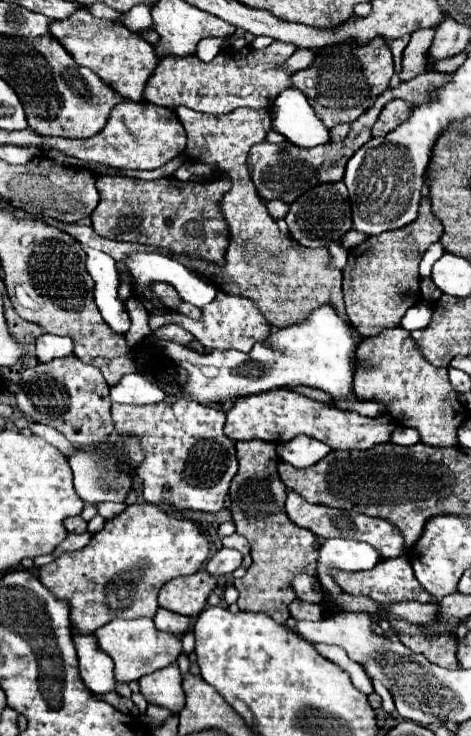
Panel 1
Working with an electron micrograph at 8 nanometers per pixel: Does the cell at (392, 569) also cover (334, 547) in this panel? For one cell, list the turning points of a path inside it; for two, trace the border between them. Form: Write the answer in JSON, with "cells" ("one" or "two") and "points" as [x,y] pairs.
{"cells":"two","points":[[344,593],[339,589],[337,583],[333,581],[330,573],[332,569],[353,572],[370,570],[382,559]]}

